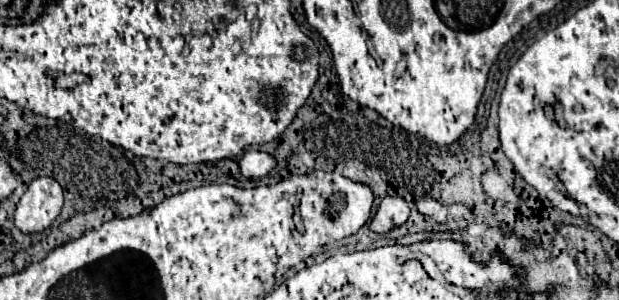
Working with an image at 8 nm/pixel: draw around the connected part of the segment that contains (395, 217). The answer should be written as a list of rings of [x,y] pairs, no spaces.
[[[386,197],[378,207],[370,223],[370,229],[374,233],[388,233],[394,227],[404,225],[408,215],[410,215],[410,207],[406,205],[406,201],[402,201],[402,197]]]

